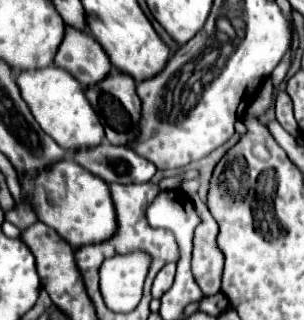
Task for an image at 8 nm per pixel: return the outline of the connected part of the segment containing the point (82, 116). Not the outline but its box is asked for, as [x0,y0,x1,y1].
[16,66,104,154]

